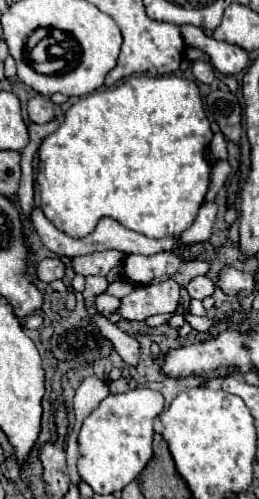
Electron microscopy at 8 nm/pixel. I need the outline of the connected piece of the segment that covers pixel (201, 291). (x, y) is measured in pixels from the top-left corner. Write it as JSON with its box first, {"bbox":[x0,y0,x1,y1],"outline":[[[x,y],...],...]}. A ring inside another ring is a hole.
{"bbox":[185,275,215,299],"outline":[[[199,275],[199,277],[191,279],[185,289],[187,289],[187,293],[189,293],[193,299],[205,299],[205,297],[213,295],[215,283],[213,283],[211,279],[207,279],[205,275]]]}

